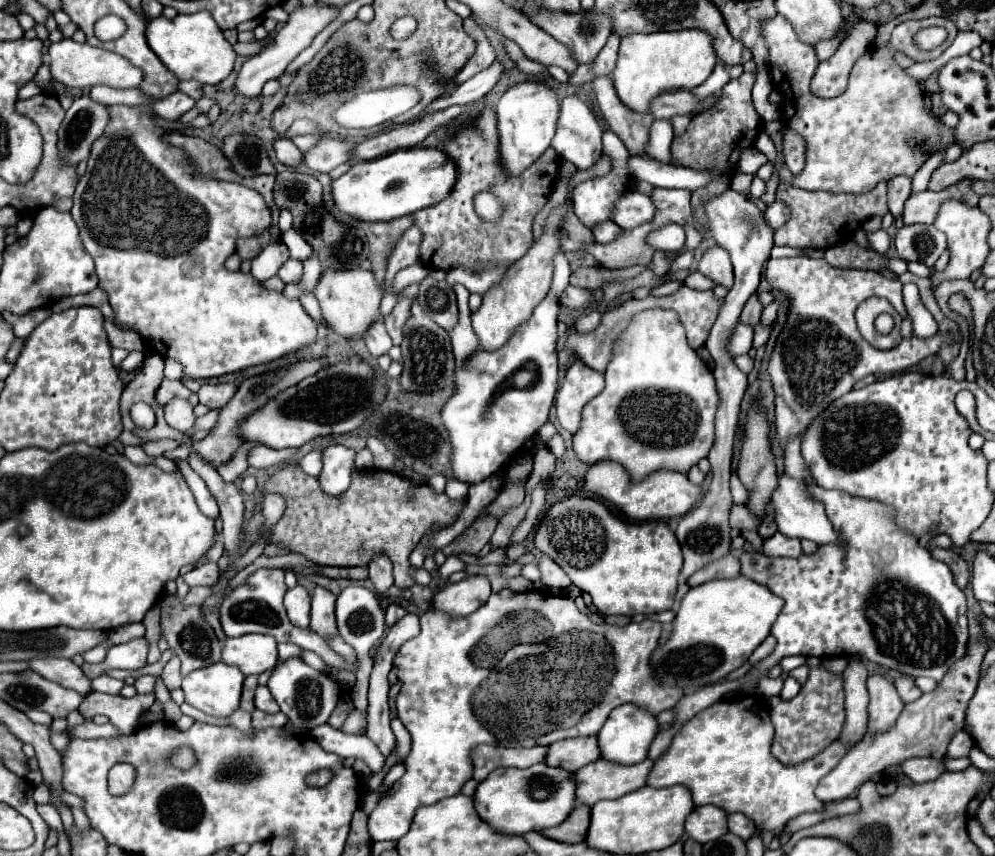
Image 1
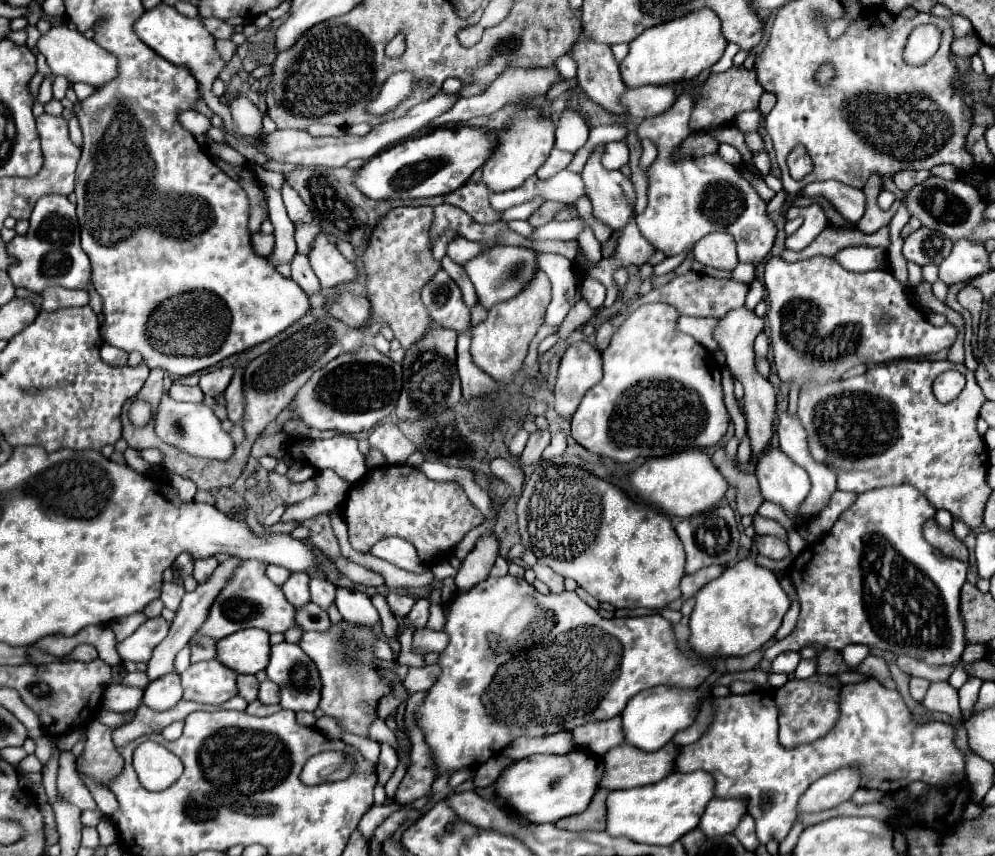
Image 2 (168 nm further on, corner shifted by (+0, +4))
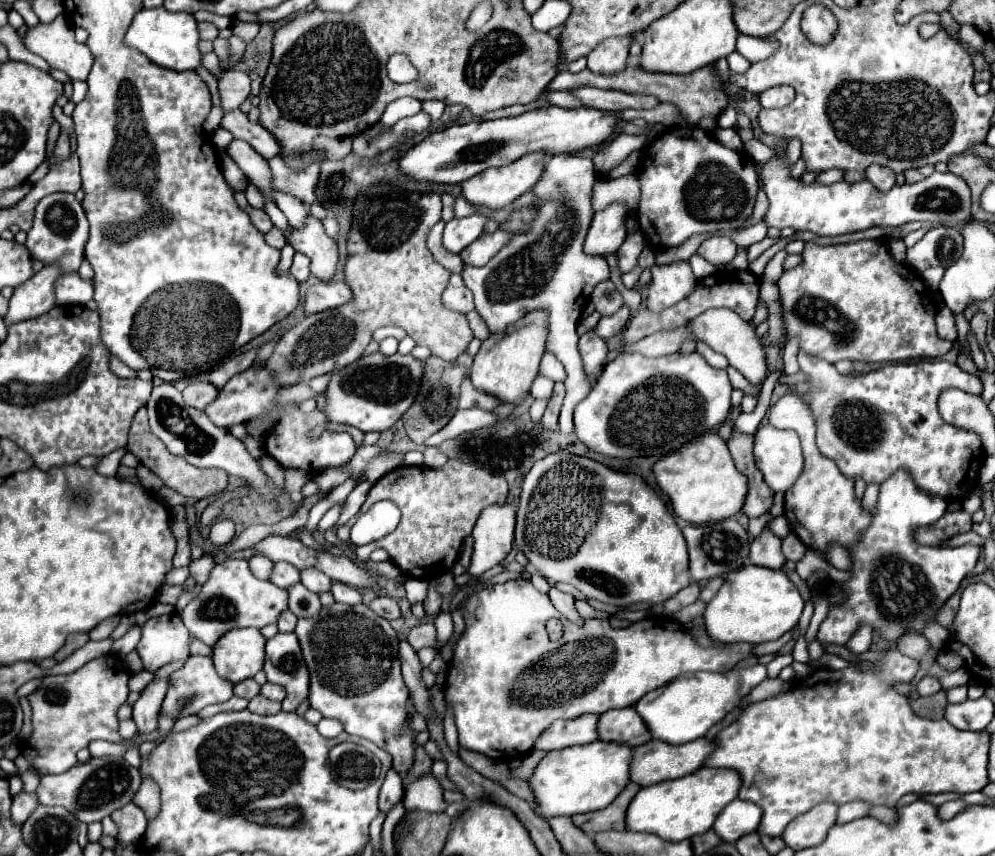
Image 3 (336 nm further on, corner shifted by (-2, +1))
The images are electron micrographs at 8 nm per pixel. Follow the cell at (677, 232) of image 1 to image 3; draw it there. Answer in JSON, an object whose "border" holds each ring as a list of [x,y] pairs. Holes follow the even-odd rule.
{"border":[[[556,155],[546,161],[544,173],[540,181],[532,187],[536,197],[548,197],[540,209],[536,209],[536,219],[532,221],[530,229],[524,233],[514,233],[514,237],[482,267],[472,267],[464,265],[464,283],[466,287],[474,293],[474,303],[476,311],[480,317],[486,321],[490,333],[500,333],[520,317],[524,317],[530,311],[544,309],[548,313],[548,341],[546,341],[546,351],[558,357],[564,367],[566,367],[566,397],[562,403],[562,413],[560,413],[560,431],[562,433],[572,433],[574,423],[572,423],[572,411],[574,407],[592,391],[592,385],[588,377],[584,377],[584,365],[580,361],[578,353],[578,335],[576,335],[576,323],[580,319],[580,313],[592,295],[592,289],[608,279],[606,265],[602,257],[590,257],[582,251],[588,227],[590,227],[590,213],[592,209],[592,187],[594,187],[596,175],[592,173],[592,159],[586,157],[576,157],[576,155]]]}

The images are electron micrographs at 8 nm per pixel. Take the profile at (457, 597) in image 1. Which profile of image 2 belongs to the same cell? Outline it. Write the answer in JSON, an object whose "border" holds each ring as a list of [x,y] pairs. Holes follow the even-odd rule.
{"border":[[[490,532],[476,544],[476,548],[462,562],[462,566],[454,578],[456,588],[460,592],[468,592],[478,582],[484,582],[490,574],[490,568],[492,568],[496,556],[498,556],[498,540]]]}

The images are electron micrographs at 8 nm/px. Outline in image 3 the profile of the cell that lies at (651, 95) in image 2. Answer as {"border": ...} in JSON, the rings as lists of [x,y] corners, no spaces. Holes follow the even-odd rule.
{"border":[[[582,87],[570,91],[576,99],[580,99],[586,107],[596,109],[610,109],[610,111],[622,111],[622,109],[652,109],[656,107],[656,97],[650,95],[630,95],[624,91],[604,91],[596,87]]]}

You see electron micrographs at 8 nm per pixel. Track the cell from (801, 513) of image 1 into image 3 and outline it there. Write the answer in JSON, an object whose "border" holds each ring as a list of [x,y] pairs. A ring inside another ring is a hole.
{"border":[[[760,425],[754,433],[754,459],[772,491],[788,491],[802,473],[802,449],[794,431]]]}

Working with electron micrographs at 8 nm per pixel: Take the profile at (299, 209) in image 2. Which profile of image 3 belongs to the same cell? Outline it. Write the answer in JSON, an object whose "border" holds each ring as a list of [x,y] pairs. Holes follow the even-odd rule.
{"border":[[[272,157],[268,159],[268,165],[272,169],[272,187],[280,189],[280,191],[290,191],[290,195],[302,199],[304,203],[314,203],[316,195],[316,181],[320,177],[320,165],[322,163],[314,163],[304,171],[294,171],[290,169],[282,157]]]}

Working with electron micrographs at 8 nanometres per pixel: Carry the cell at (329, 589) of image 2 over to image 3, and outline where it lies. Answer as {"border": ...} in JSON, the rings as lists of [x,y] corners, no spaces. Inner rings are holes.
{"border":[[[308,567],[308,569],[302,569],[300,575],[302,575],[302,583],[304,583],[308,589],[312,589],[314,593],[330,591],[332,579],[330,579],[326,573],[322,573],[320,569],[316,569],[316,567]]]}

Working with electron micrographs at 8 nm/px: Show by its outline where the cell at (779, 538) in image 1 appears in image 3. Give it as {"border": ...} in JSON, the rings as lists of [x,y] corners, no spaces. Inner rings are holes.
{"border":[[[768,527],[752,541],[750,545],[750,563],[752,565],[764,565],[768,569],[780,569],[786,561],[782,555],[782,539],[776,537]]]}

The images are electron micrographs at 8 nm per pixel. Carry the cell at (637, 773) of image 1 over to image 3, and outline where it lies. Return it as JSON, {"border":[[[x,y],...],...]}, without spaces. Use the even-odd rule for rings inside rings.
{"border":[[[700,737],[696,741],[684,743],[684,745],[664,745],[664,741],[648,741],[634,749],[632,757],[632,781],[646,787],[652,783],[660,783],[666,779],[678,779],[682,775],[690,775],[692,771],[700,769],[706,761],[706,757],[712,753],[714,741]]]}

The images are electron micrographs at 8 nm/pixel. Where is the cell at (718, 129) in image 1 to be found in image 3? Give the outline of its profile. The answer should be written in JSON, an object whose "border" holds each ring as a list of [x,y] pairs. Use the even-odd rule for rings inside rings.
{"border":[[[628,65],[622,73],[616,75],[602,75],[602,73],[592,73],[590,69],[584,69],[580,73],[570,73],[570,71],[560,71],[548,89],[578,89],[578,87],[600,87],[600,89],[618,89],[624,93],[634,93],[634,95],[654,95],[660,103],[672,103],[676,105],[678,113],[682,115],[684,121],[688,123],[698,123],[706,115],[718,117],[730,103],[726,93],[722,91],[722,85],[714,79],[712,71],[708,67],[696,69],[686,75],[672,75],[672,73],[648,73],[640,65]]]}

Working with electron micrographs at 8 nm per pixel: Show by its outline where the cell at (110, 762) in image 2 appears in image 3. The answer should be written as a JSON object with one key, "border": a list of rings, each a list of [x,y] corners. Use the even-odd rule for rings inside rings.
{"border":[[[90,759],[88,763],[78,763],[60,775],[44,775],[36,789],[36,795],[42,805],[62,805],[70,813],[74,813],[76,819],[88,825],[94,821],[102,821],[102,817],[108,817],[112,815],[112,811],[130,803],[140,783],[142,779],[138,769],[134,769],[126,761]]]}

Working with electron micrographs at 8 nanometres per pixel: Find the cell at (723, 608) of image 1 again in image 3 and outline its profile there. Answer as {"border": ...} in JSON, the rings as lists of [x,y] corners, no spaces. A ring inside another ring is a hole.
{"border":[[[746,565],[736,573],[730,573],[722,589],[708,603],[704,611],[704,625],[714,641],[720,643],[744,641],[744,643],[760,645],[766,641],[776,641],[788,629],[796,627],[802,615],[802,607],[804,607],[804,599],[798,587],[786,577],[784,571]]]}

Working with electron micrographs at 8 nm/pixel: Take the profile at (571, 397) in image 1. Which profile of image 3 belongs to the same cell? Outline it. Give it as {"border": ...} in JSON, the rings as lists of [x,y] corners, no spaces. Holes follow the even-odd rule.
{"border":[[[590,329],[580,337],[578,351],[582,355],[584,371],[590,379],[590,383],[596,383],[596,379],[600,377],[600,373],[604,369],[604,361],[606,361],[606,355],[608,355],[606,339],[602,339],[600,335],[596,335],[594,329]]]}

